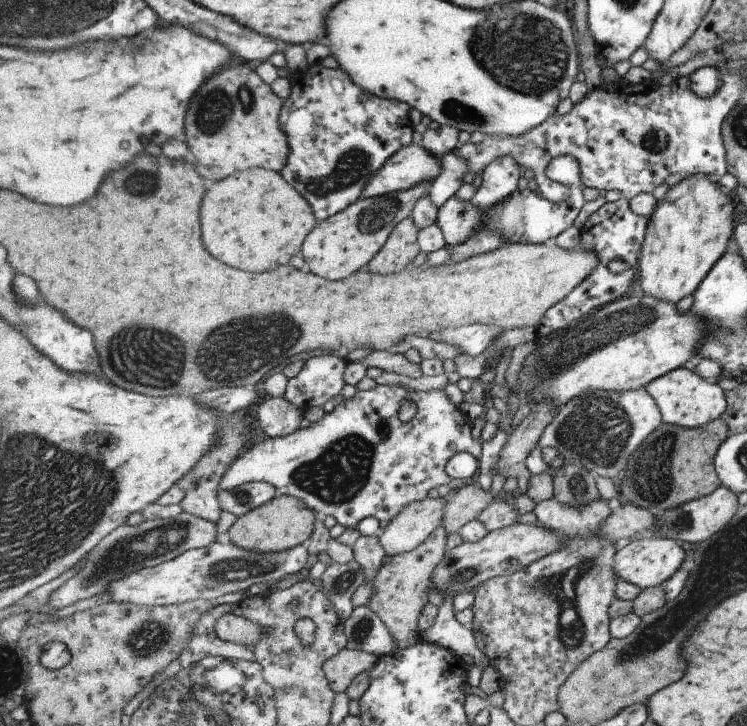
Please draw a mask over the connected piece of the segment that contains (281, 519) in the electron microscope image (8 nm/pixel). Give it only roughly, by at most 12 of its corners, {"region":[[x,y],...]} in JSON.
{"region":[[280,494],[238,517],[225,538],[251,552],[306,545],[319,517]]}

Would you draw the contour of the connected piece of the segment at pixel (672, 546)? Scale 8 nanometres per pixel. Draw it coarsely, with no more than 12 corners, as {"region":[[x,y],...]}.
{"region":[[635,539],[616,554],[617,576],[662,586],[685,561],[673,539]]}

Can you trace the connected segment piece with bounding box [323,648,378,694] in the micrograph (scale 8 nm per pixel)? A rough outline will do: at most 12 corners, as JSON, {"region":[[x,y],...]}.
{"region":[[344,648],[323,668],[332,689],[341,694],[378,658]]}

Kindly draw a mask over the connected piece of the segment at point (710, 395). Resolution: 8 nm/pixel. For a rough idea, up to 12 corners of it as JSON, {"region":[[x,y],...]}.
{"region":[[692,366],[647,386],[666,424],[702,427],[731,397]]}

